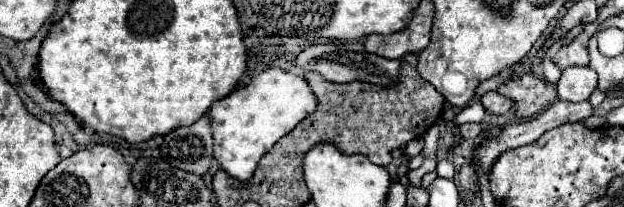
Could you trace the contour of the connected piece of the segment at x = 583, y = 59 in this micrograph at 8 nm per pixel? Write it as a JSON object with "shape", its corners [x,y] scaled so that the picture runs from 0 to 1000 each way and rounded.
{"shape":[[[950,111],[941,121],[921,188],[918,208],[899,227],[893,246],[893,266],[886,275],[886,304],[896,333],[909,333],[909,324],[941,324],[944,314],[944,256],[941,256],[941,208],[950,169]]]}

